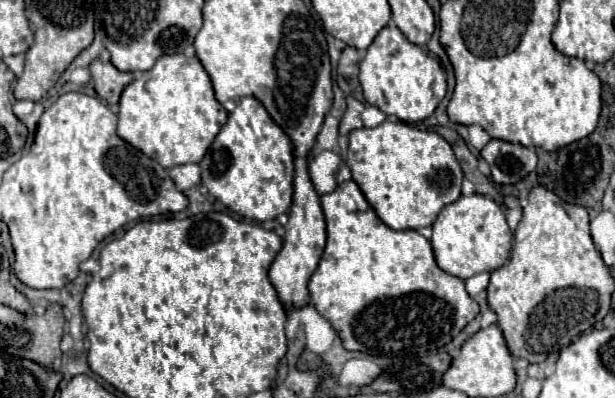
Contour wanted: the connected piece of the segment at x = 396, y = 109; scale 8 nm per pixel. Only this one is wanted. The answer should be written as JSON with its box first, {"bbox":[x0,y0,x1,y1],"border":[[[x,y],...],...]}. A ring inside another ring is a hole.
{"bbox":[359,24,447,122],"border":[[[393,24],[385,26],[367,48],[367,54],[359,64],[359,82],[369,104],[377,106],[387,116],[397,116],[403,122],[429,118],[447,90],[445,70],[439,60],[421,46],[411,44]]]}

